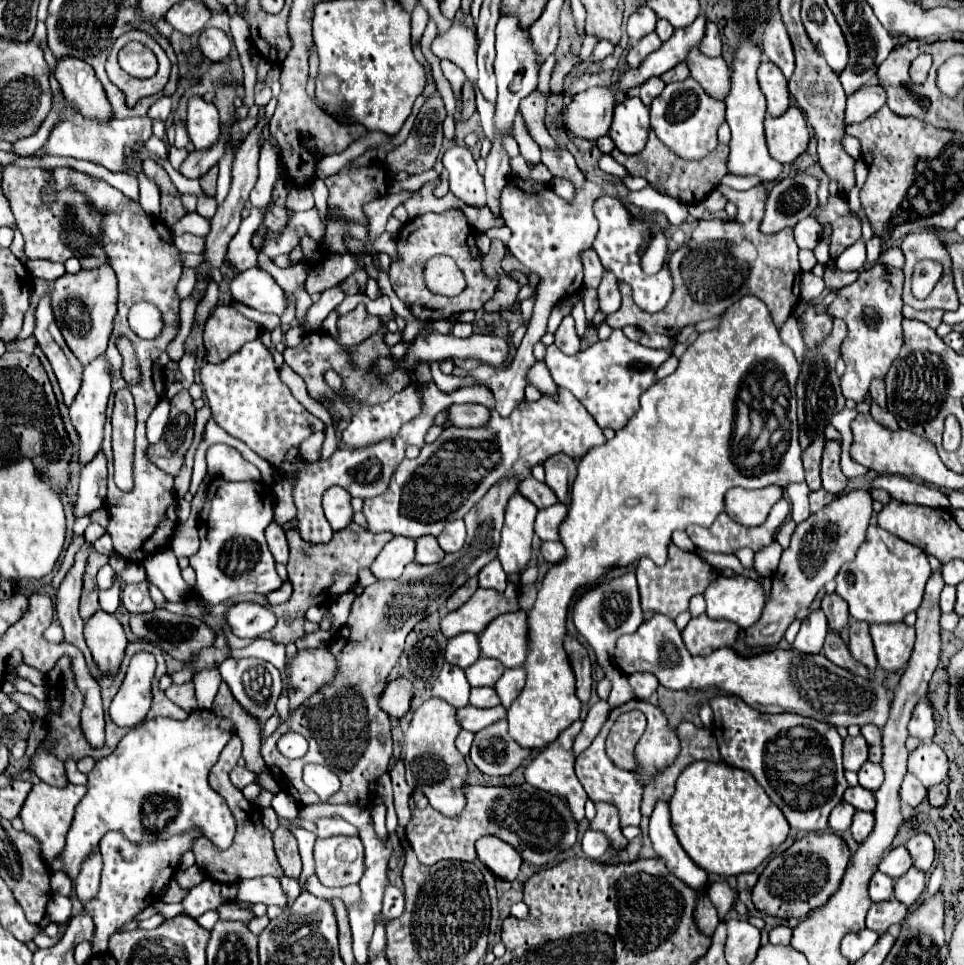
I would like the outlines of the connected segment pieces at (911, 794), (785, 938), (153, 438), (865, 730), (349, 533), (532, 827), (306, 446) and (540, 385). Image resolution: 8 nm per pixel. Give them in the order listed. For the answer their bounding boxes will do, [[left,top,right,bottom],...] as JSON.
[[900,774,928,806],[770,926,792,946],[146,398,168,442],[862,724,882,762],[263,522,392,646],[406,784,578,866],[300,432,324,462],[526,360,558,398]]

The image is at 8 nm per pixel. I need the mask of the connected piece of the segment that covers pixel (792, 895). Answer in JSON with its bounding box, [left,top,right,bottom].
[752,834,850,918]

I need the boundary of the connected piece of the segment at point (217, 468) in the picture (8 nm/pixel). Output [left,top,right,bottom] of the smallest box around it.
[206,444,260,480]

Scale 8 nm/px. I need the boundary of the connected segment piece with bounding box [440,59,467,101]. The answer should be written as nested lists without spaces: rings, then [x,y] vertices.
[[[440,59],[440,65],[445,78],[448,79],[451,84],[457,101],[461,101],[462,87],[467,80],[464,72],[449,60]]]

